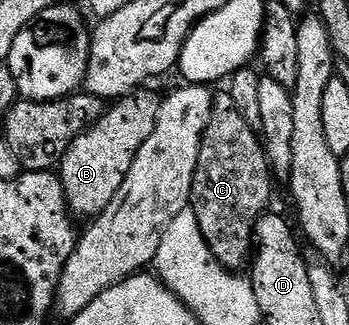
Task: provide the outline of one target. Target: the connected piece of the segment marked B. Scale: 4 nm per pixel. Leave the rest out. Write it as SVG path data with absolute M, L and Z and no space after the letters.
M142 88L137 92L119 98L83 132L76 136L70 150L60 163L60 177L66 204L75 219L93 220L112 204L116 192L120 192L120 184L128 177L132 168L132 160L136 160L136 152L152 136L152 128L156 128L156 116L160 116L162 98L149 94Z

